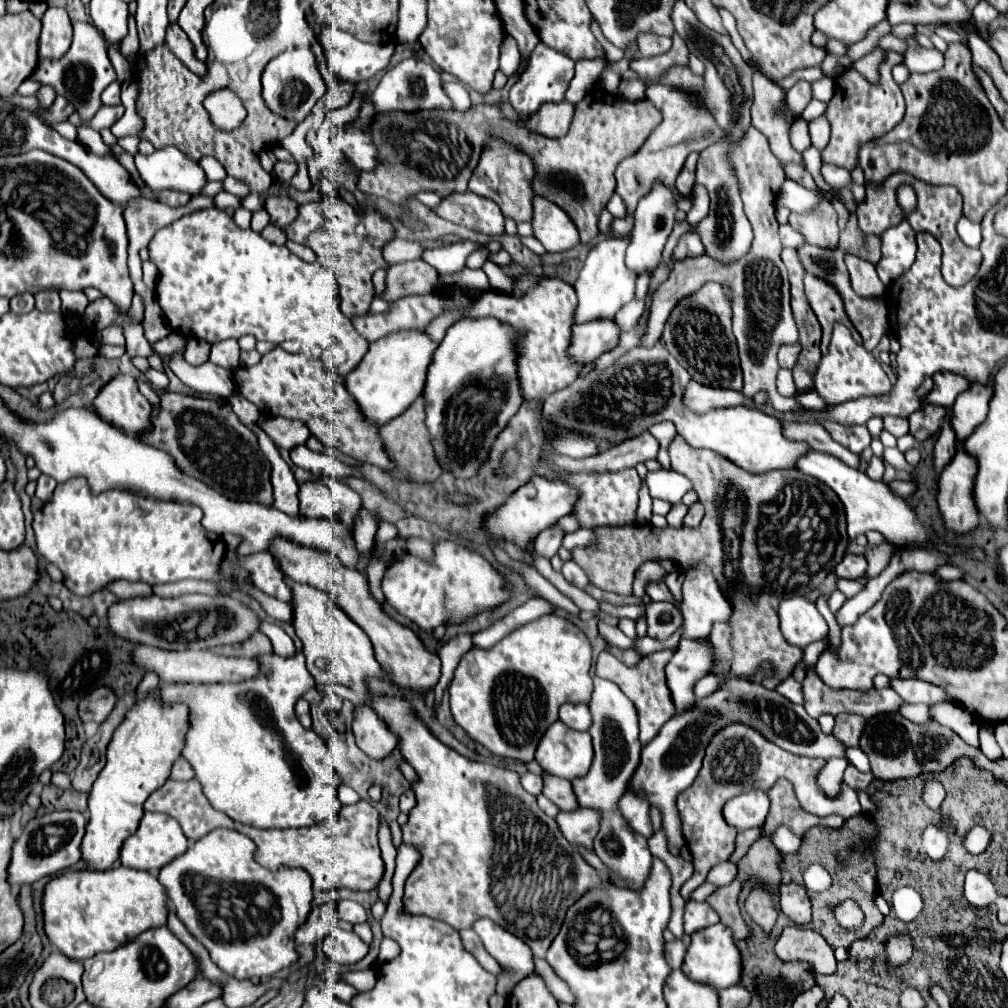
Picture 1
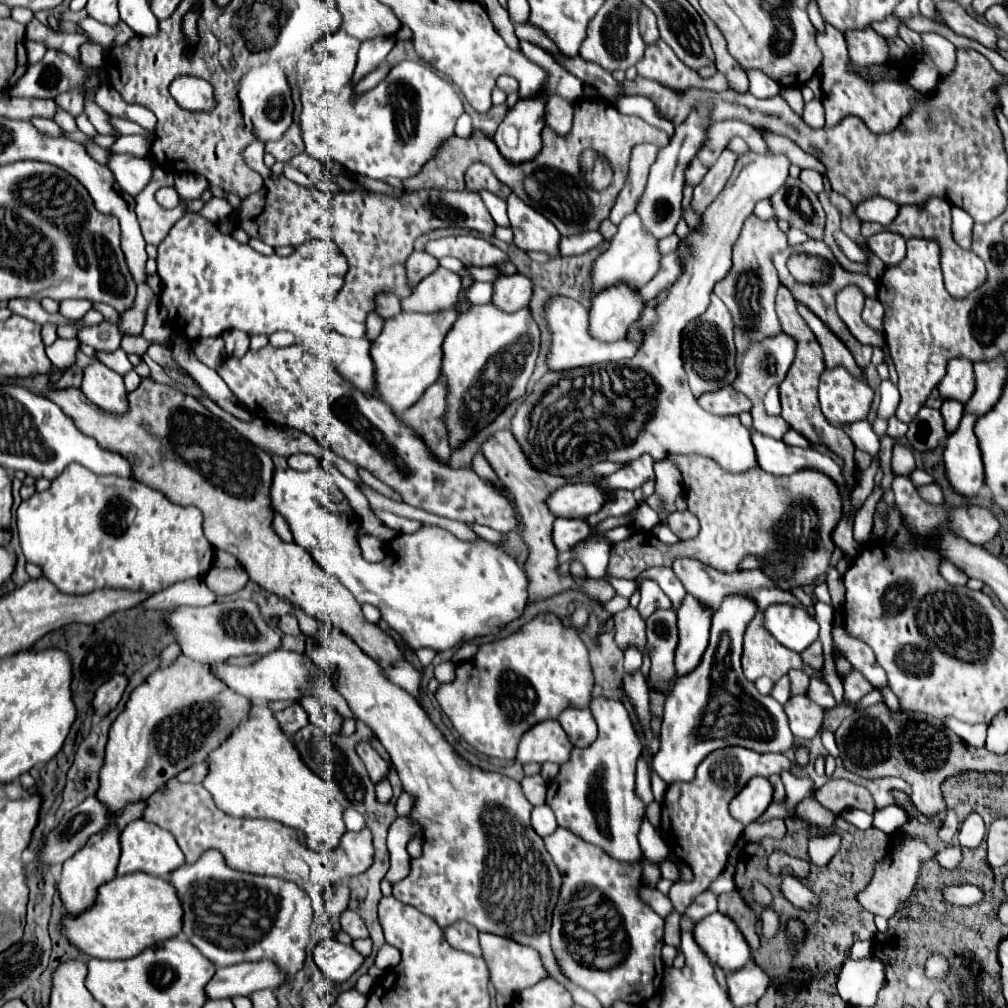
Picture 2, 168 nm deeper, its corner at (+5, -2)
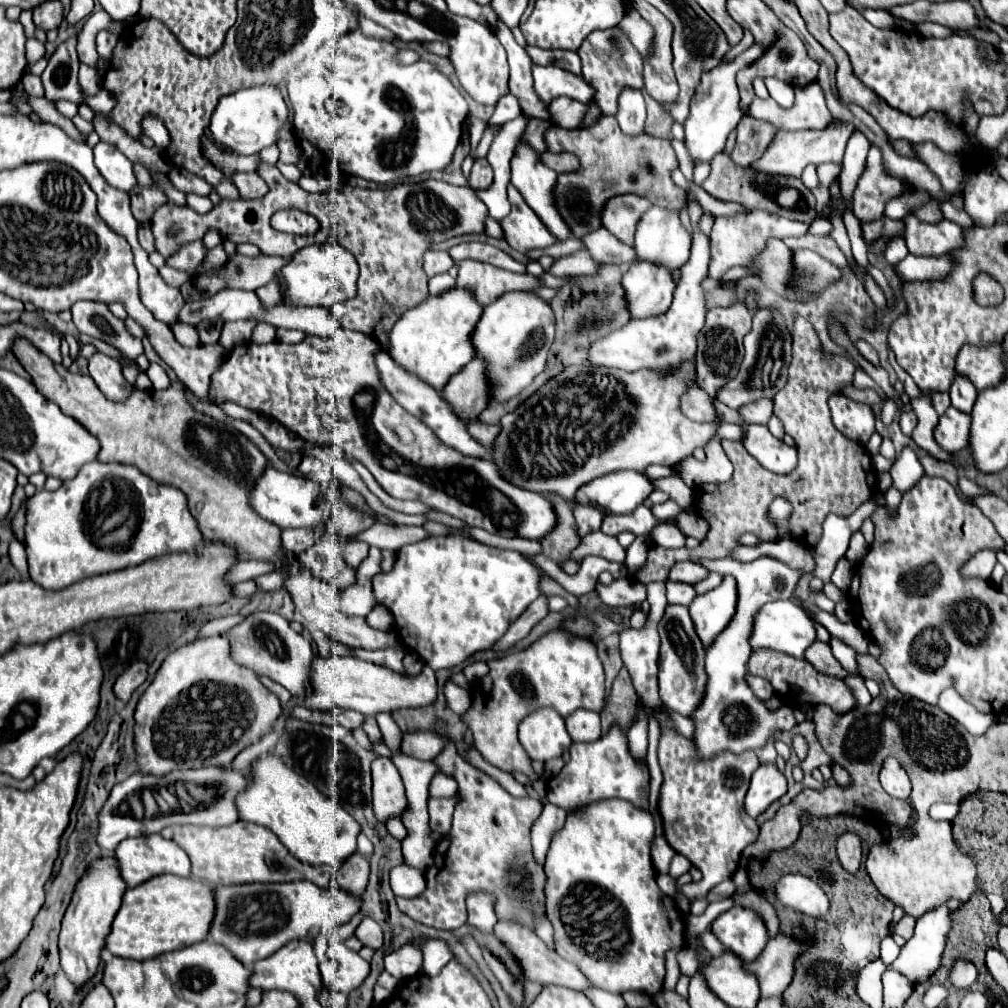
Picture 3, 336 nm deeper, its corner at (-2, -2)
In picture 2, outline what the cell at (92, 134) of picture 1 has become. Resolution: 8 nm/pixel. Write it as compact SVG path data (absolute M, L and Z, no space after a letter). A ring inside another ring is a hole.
M56 106L56 114L52 118L64 132L74 132L76 130L76 122L74 122L74 116L72 114L66 114L60 106Z

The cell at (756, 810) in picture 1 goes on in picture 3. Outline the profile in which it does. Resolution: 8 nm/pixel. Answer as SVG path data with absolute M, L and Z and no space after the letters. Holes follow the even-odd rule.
M761 764L751 778L749 792L745 796L745 810L749 816L757 818L763 814L775 800L787 792L785 776L777 770L775 764Z

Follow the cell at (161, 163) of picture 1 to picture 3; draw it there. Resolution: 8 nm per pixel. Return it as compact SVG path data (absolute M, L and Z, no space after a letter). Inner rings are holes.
M99 142L95 148L95 164L101 176L113 186L123 192L129 192L137 186L137 178L133 172L133 162L121 154L113 144Z

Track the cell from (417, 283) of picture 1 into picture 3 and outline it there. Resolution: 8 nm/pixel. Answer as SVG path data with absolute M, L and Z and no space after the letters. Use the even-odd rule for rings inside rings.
M427 250L425 256L423 256L423 272L431 278L435 274L441 274L441 272L447 272L455 262L451 260L451 256L443 250Z

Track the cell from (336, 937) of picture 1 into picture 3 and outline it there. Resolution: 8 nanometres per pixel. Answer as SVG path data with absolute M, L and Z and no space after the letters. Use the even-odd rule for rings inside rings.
M333 942L329 944L325 960L319 964L319 970L327 988L349 994L367 978L369 962L349 950L343 942Z

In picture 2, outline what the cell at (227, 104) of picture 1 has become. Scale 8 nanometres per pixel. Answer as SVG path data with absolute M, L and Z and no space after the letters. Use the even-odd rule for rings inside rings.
M178 78L170 84L170 94L186 110L210 110L214 102L214 90L206 80L200 78Z

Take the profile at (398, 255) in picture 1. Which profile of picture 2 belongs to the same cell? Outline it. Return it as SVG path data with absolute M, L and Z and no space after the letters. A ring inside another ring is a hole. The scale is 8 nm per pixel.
M450 236L440 238L426 244L426 252L430 252L434 258L452 256L458 258L464 268L470 266L500 266L508 262L508 254L498 250L494 244L490 244L484 238L474 236Z

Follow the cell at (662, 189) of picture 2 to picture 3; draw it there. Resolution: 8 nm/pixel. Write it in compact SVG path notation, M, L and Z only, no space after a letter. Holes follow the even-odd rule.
M753 44L749 50L745 50L741 56L737 56L733 62L721 64L703 74L701 84L697 86L697 92L691 100L689 116L683 124L685 148L687 148L693 164L711 162L711 158L725 148L725 140L727 140L729 132L739 124L739 120L743 116L743 112L739 110L739 90L735 84L735 74L737 74L737 70L741 70L741 66L747 66L749 62L757 60L759 56L761 56L761 46Z

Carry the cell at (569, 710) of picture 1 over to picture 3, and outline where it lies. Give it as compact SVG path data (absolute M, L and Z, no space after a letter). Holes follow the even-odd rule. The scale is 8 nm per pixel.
M579 708L565 722L567 722L567 732L571 734L573 742L593 742L601 738L599 712Z

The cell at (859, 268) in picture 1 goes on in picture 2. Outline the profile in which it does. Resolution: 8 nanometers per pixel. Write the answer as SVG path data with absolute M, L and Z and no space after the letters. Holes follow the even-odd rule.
M848 286L844 288L838 296L836 296L836 308L838 308L838 316L844 320L844 324L848 326L848 330L852 332L852 336L866 344L866 346L882 346L884 344L884 336L876 330L872 330L870 326L864 324L864 320L860 318L862 308L864 308L864 294L860 288L856 286Z

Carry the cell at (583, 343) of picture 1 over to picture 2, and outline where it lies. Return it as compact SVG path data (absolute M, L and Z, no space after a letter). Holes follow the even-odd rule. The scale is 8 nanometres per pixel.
M618 282L614 286L608 286L606 290L598 292L592 300L592 310L590 310L590 332L594 334L594 338L602 340L602 342L614 342L614 340L622 340L628 332L628 326L642 314L646 306L646 300L640 296L640 290L632 288L626 282Z

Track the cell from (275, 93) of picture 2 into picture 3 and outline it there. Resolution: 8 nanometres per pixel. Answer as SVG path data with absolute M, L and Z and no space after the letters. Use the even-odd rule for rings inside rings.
M263 84L237 90L221 98L217 110L213 112L209 130L215 140L237 150L239 154L259 154L263 148L277 144L279 130L289 120L289 108L283 100L281 88L277 84Z

